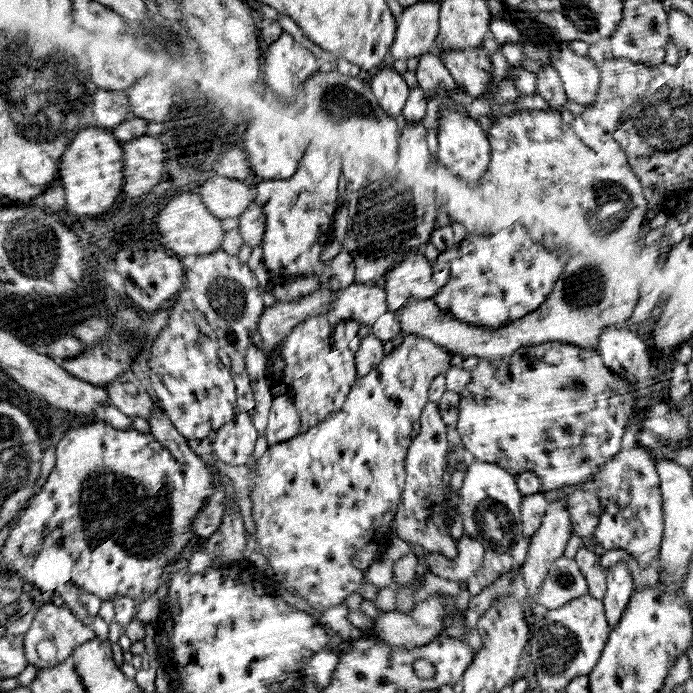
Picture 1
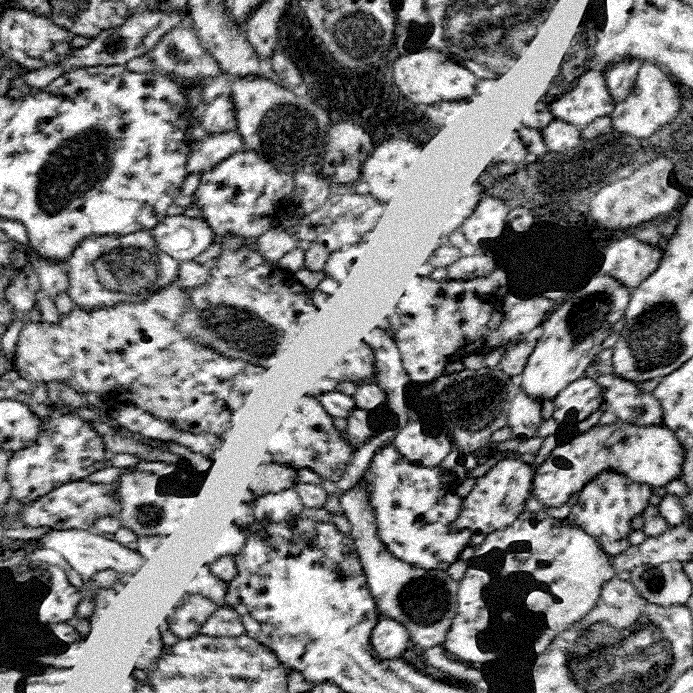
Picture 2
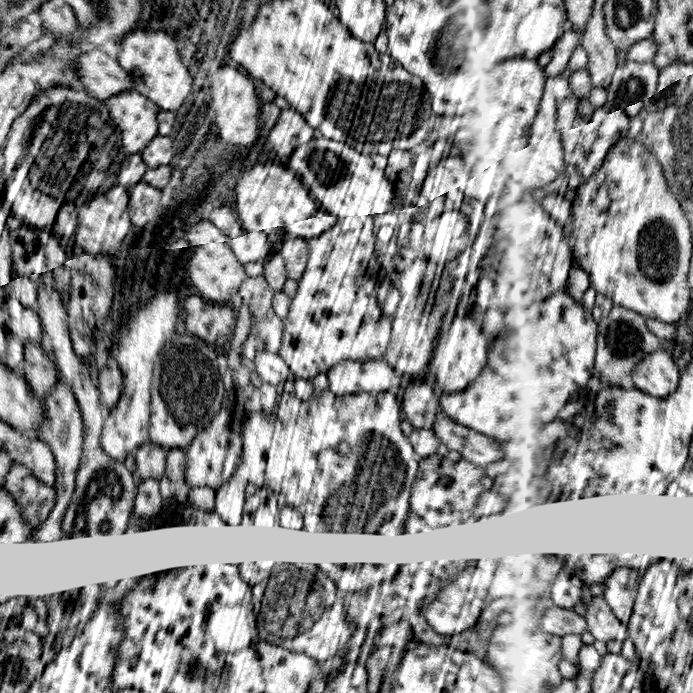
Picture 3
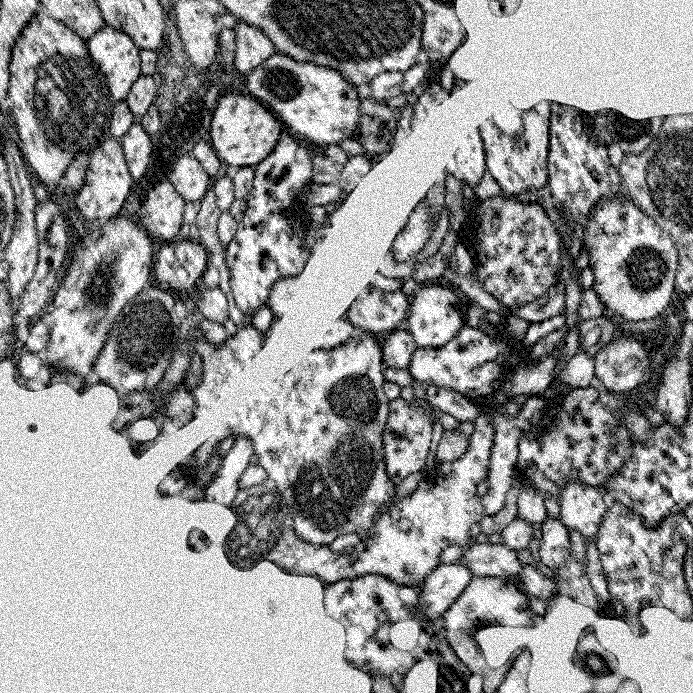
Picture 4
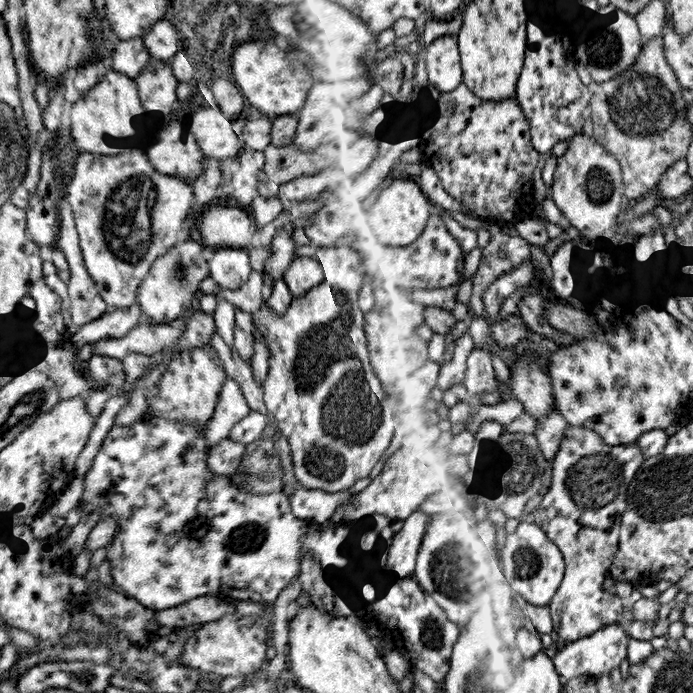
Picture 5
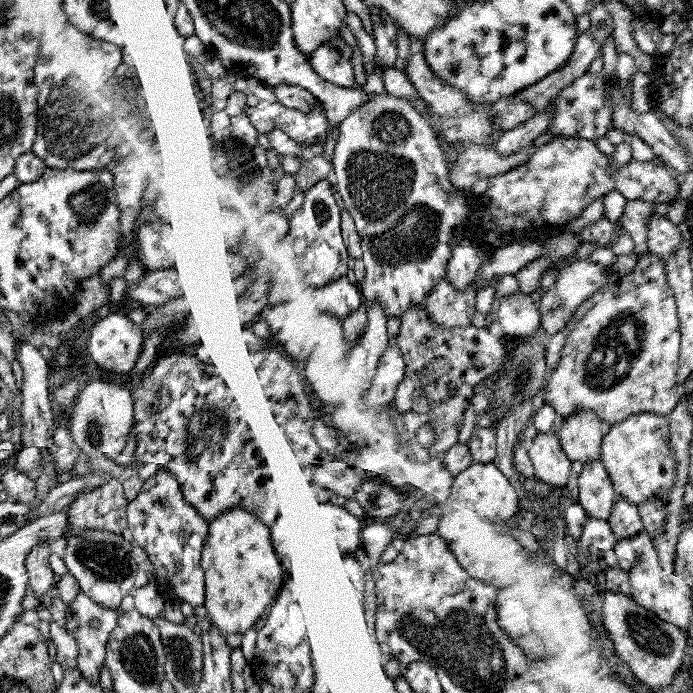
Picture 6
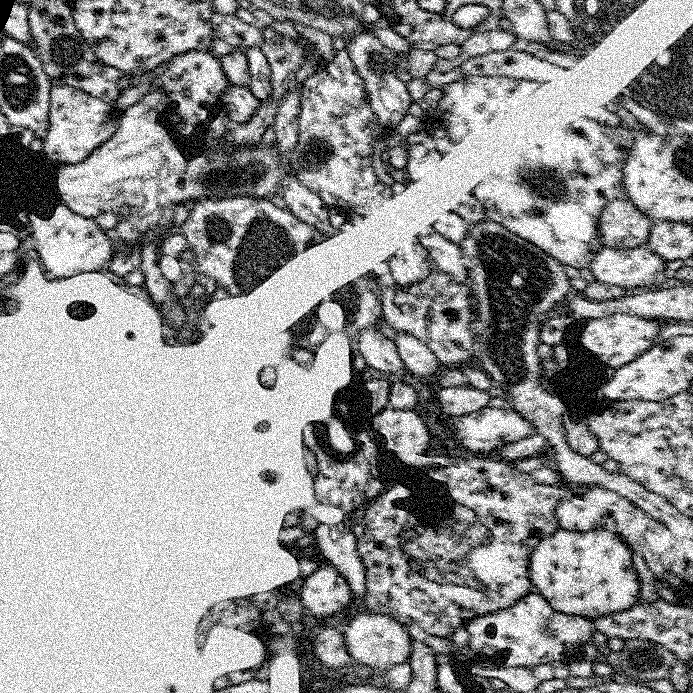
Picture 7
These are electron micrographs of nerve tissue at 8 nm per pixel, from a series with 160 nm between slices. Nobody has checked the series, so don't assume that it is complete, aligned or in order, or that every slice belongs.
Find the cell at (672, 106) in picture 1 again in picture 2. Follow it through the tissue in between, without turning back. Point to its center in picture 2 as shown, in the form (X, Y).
(607, 674)

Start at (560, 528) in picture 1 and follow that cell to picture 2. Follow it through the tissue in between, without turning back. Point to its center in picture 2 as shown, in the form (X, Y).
(88, 553)

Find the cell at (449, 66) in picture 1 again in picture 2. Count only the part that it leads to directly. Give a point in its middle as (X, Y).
(603, 508)

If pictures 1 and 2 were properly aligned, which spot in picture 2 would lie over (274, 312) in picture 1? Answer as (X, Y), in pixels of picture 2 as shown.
(325, 282)

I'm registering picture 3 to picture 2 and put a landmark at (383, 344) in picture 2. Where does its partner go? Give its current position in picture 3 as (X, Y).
(357, 376)

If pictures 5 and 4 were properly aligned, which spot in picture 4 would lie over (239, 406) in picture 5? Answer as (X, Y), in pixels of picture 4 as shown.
(223, 464)

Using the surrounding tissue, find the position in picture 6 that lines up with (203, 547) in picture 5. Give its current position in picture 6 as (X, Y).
(498, 40)

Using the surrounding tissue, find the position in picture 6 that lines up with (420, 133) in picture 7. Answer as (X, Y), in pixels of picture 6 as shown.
(601, 275)

